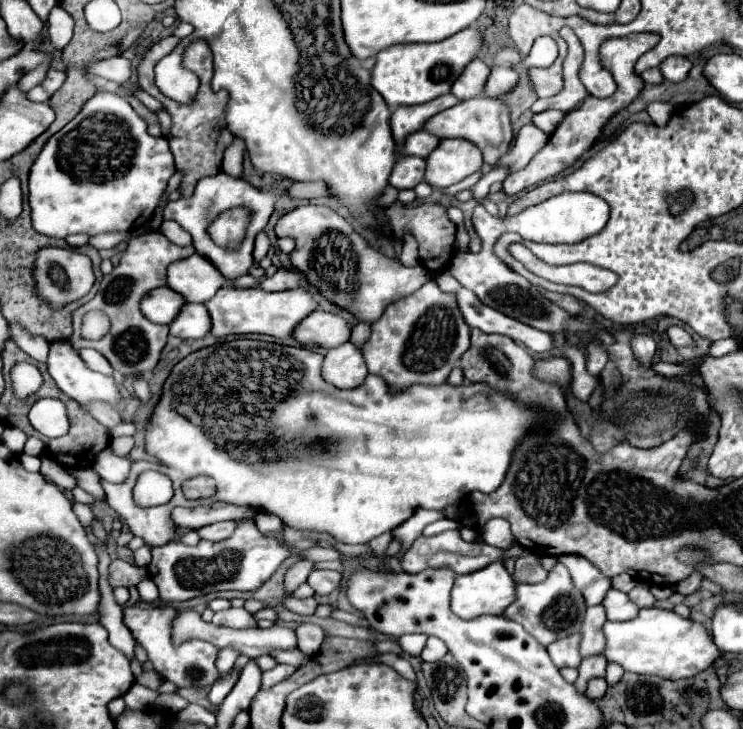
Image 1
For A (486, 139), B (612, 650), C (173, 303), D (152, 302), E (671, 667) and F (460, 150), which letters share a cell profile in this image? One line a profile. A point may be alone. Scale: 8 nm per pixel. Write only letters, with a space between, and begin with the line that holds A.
A
B E
C D
F

